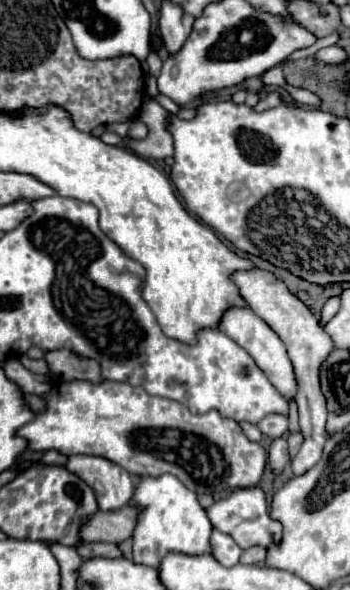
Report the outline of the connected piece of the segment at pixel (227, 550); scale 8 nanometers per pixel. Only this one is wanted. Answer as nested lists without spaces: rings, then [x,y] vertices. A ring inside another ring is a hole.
[[[213,530],[213,536],[211,536],[211,556],[223,564],[223,566],[233,566],[239,562],[239,556],[241,556],[241,548],[235,544],[235,540],[223,532],[217,532]]]

